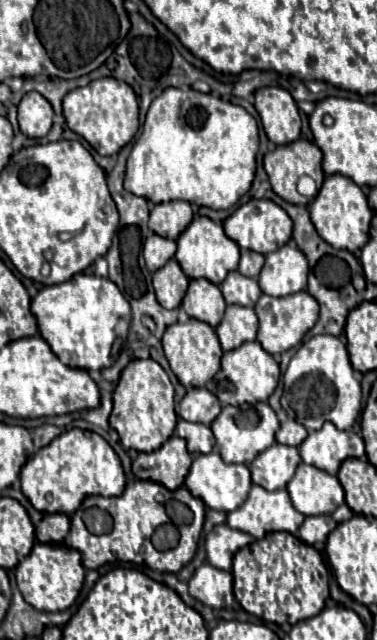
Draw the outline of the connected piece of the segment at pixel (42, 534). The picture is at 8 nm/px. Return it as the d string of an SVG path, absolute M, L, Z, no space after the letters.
M44 514L40 526L36 528L36 538L40 542L62 544L70 530L70 518L66 514Z

